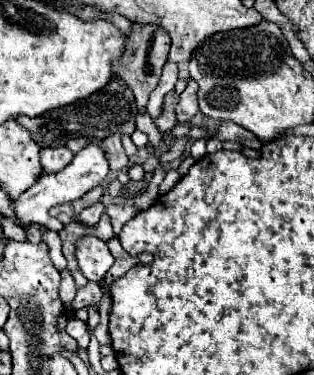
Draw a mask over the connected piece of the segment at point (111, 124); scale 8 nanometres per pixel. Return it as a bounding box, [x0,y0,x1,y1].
[17,78,137,146]

